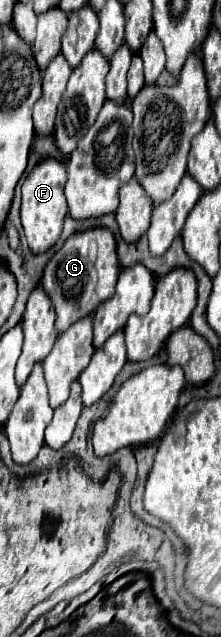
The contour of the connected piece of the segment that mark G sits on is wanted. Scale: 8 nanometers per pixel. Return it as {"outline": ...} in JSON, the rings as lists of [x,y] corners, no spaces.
{"outline":[[[88,229],[68,237],[62,249],[48,261],[40,283],[56,309],[56,331],[62,333],[78,319],[90,317],[94,309],[114,293],[118,273],[120,265],[116,257],[116,241],[108,229]]]}

